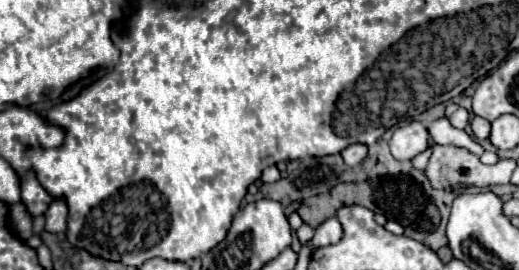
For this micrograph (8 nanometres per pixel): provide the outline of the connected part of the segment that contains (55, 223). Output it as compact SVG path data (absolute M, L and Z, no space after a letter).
M56 199L54 203L50 203L46 211L46 229L52 233L60 233L66 229L66 223L68 223L68 205L64 199Z

